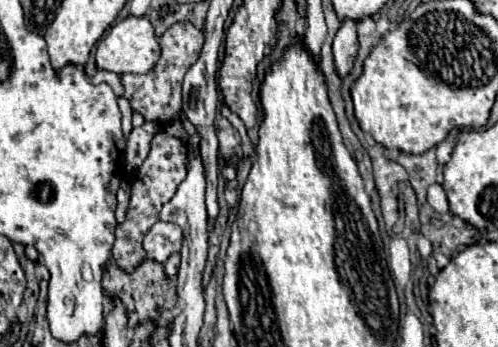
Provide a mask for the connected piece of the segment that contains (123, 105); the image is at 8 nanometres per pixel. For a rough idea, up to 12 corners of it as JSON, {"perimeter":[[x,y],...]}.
{"perimeter":[[123,96],[119,108],[123,114],[123,132],[131,132],[131,106]]}

